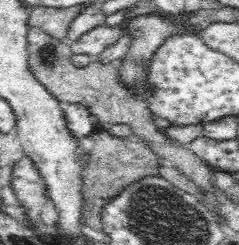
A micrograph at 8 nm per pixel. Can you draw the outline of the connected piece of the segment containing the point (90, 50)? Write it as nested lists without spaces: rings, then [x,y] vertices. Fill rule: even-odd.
[[[100,25],[74,41],[71,50],[76,54],[87,54],[91,57],[99,56],[101,52],[108,48],[108,45],[114,44],[124,34],[126,32],[118,25],[112,26],[112,28]]]

